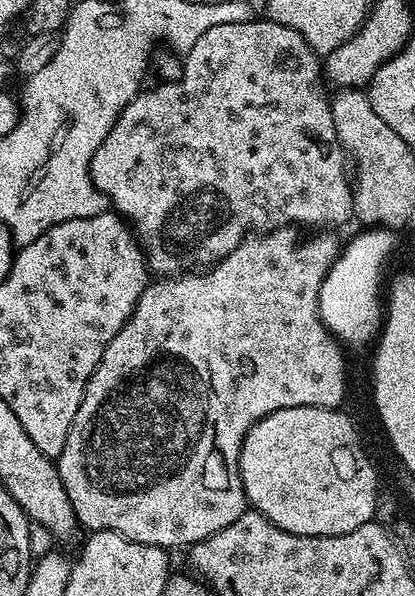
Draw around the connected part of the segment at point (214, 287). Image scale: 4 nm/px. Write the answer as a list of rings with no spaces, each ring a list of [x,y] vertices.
[[[286,226],[261,235],[250,234],[239,246],[235,246],[235,250],[231,250],[231,254],[218,260],[208,270],[193,270],[188,274],[157,278],[145,285],[128,322],[103,350],[103,358],[99,358],[99,366],[87,382],[83,402],[71,422],[71,430],[67,434],[63,450],[55,460],[61,481],[67,490],[67,498],[82,529],[85,528],[89,532],[118,532],[128,540],[143,542],[147,546],[159,546],[166,550],[181,547],[184,549],[186,546],[198,544],[200,540],[208,540],[219,530],[231,526],[235,518],[247,511],[239,458],[245,436],[253,424],[258,424],[260,420],[267,418],[267,414],[280,408],[342,407],[341,403],[345,400],[346,353],[338,339],[325,328],[318,304],[321,283],[324,282],[329,268],[336,262],[339,242],[337,244],[332,231],[321,230],[313,234],[310,240],[297,244],[297,232],[296,227]]]

